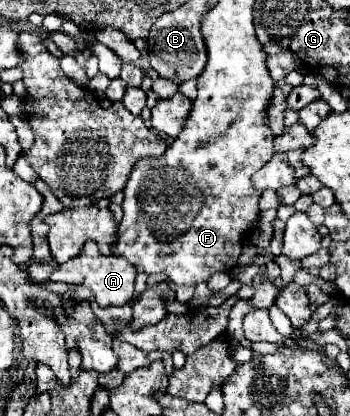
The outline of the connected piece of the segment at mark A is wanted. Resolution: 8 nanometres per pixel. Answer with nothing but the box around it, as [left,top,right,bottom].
[50,241,136,307]

